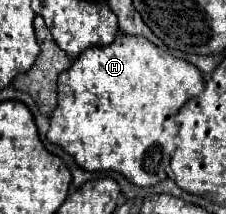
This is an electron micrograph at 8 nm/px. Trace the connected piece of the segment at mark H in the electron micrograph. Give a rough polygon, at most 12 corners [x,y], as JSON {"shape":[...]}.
{"shape":[[119,32],[57,78],[47,140],[137,186],[169,176],[203,74]]}

